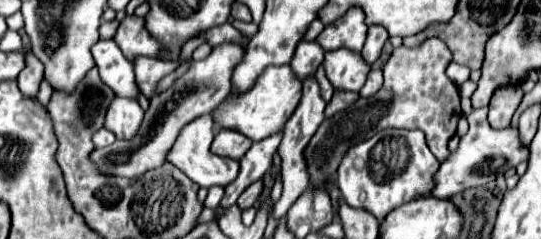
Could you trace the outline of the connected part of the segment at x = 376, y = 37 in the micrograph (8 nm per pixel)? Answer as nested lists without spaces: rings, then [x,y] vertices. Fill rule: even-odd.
[[[378,25],[368,27],[368,37],[366,37],[366,43],[362,49],[362,59],[368,65],[372,65],[380,57],[380,51],[382,51],[386,39],[388,39],[388,33],[384,27],[378,27]]]

